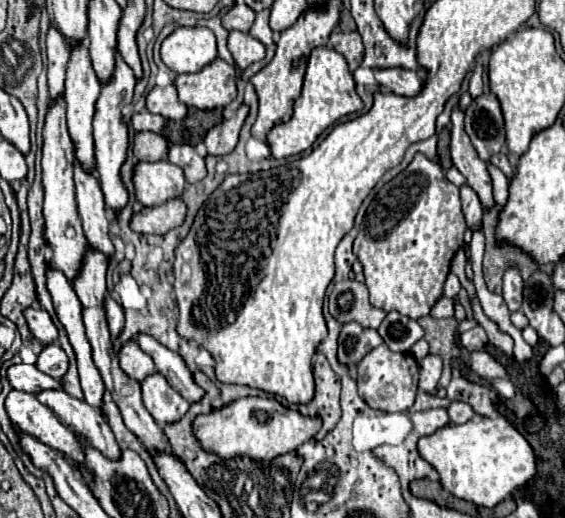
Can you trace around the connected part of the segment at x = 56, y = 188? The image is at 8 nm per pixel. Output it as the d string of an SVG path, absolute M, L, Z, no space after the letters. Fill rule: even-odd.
M57 96L49 106L43 126L43 216L45 216L45 240L53 250L53 266L61 270L69 280L73 280L73 270L77 270L77 262L81 262L81 246L85 246L85 234L81 228L81 220L77 218L77 202L75 202L75 186L73 186L73 144L67 132L65 122L65 100Z

